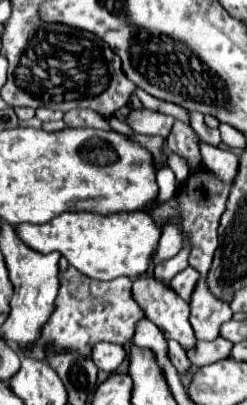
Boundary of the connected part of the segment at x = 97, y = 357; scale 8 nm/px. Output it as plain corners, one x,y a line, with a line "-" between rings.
100,342
92,348
92,360
98,366
98,370
114,372
118,366
126,360
126,350
120,344
110,344
110,342

